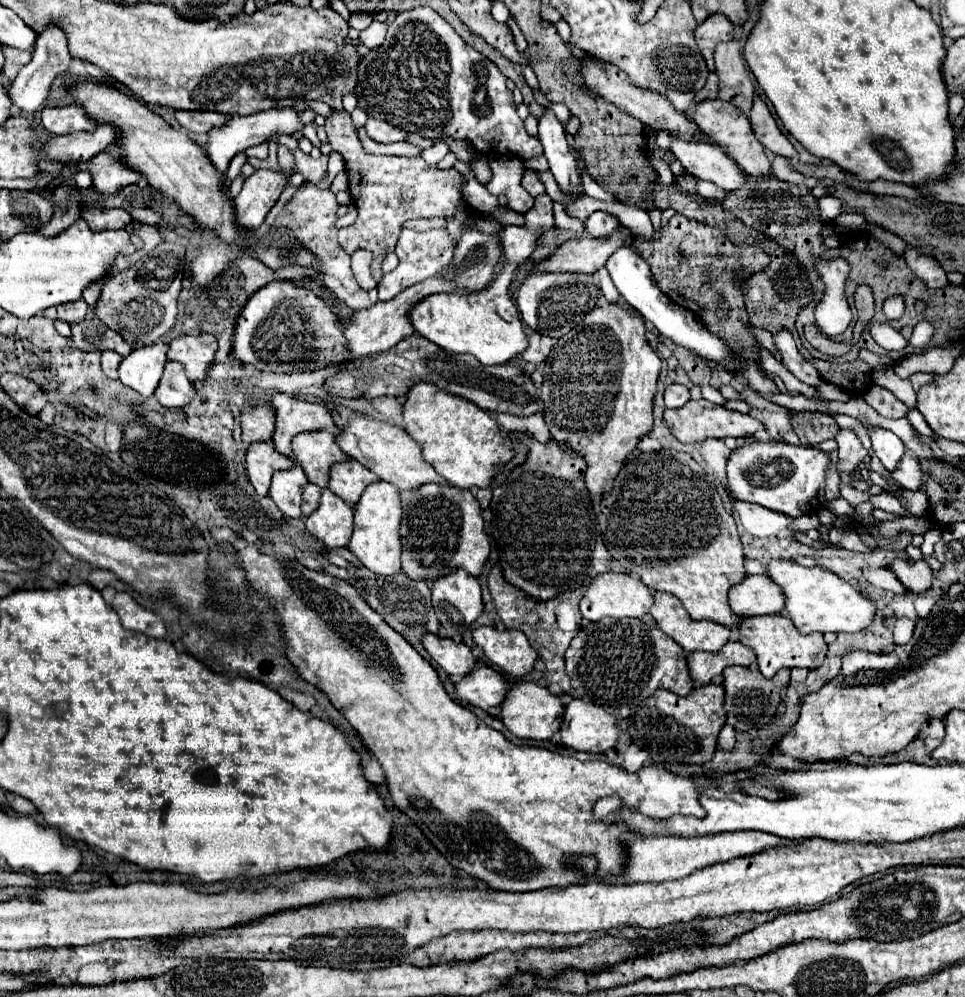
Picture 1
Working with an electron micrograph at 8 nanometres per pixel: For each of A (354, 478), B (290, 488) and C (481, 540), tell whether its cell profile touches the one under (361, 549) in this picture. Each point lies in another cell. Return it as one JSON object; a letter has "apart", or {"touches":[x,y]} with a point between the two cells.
{"A":{"touches":[365,489]},"B":"apart","C":{"touches":[400,531]}}

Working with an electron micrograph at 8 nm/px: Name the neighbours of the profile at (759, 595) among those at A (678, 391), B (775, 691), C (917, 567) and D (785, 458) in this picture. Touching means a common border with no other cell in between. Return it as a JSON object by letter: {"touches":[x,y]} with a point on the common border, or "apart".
{"A":"apart","B":"apart","C":"apart","D":"apart"}

